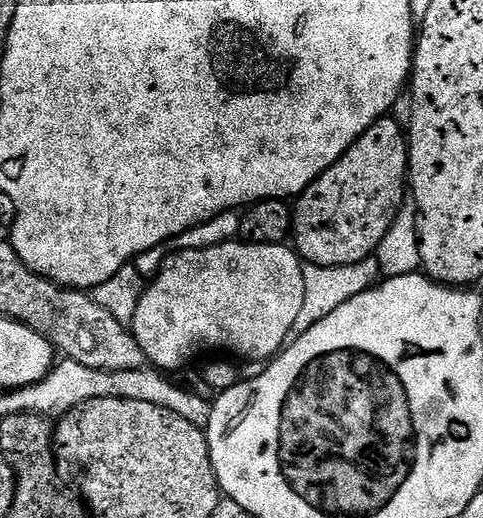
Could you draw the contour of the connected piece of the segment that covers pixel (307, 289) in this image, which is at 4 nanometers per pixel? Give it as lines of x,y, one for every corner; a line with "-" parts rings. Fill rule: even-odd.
403,202
398,208
398,216
392,221
388,233
384,233
384,241
380,241
376,258
371,257
364,261
356,261
352,265
316,265
306,263
302,268
304,273
304,302
300,314
288,329
287,344
297,341
312,329
319,321
324,321
328,313
336,313
344,301
352,301
352,297
360,297
360,293
369,291
379,282
378,267
385,278
400,277
401,275
415,274
421,268
420,249
418,248
418,208
413,202
-
378,259
378,263
377,260

